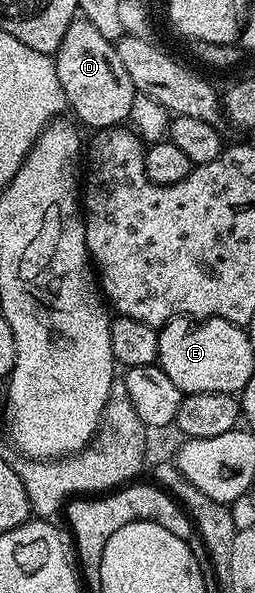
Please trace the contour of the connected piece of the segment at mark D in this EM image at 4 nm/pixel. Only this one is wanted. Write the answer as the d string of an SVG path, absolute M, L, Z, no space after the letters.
M81 18L72 21L52 59L69 111L74 111L73 119L79 125L101 130L119 127L131 119L136 95L132 78L128 78L128 70L120 62L117 47L92 22Z

